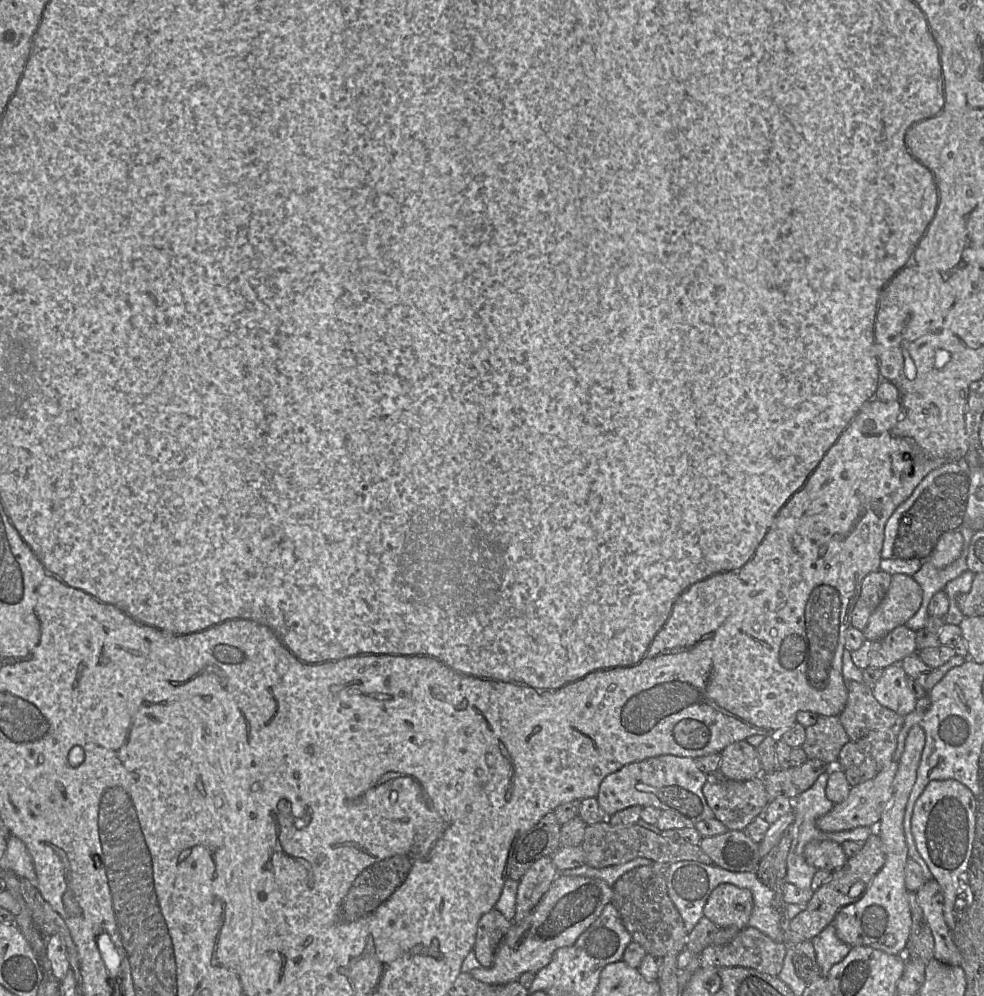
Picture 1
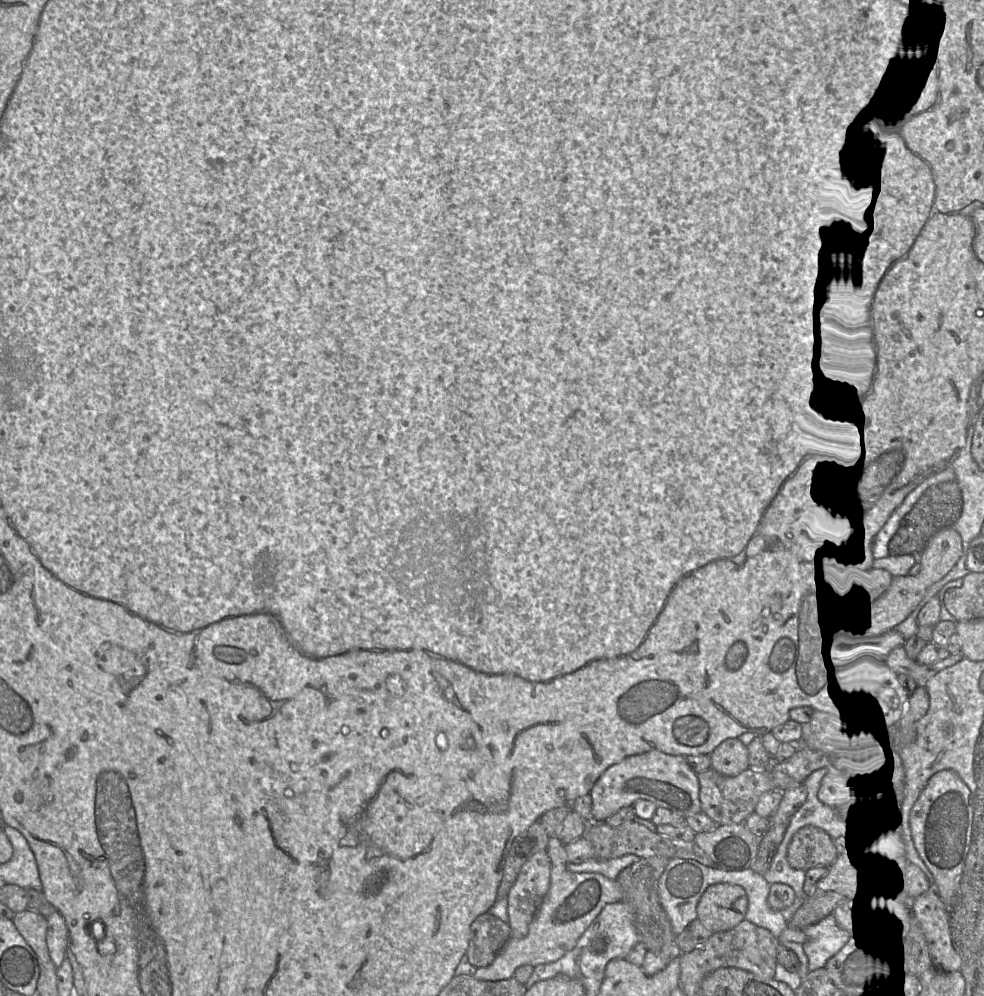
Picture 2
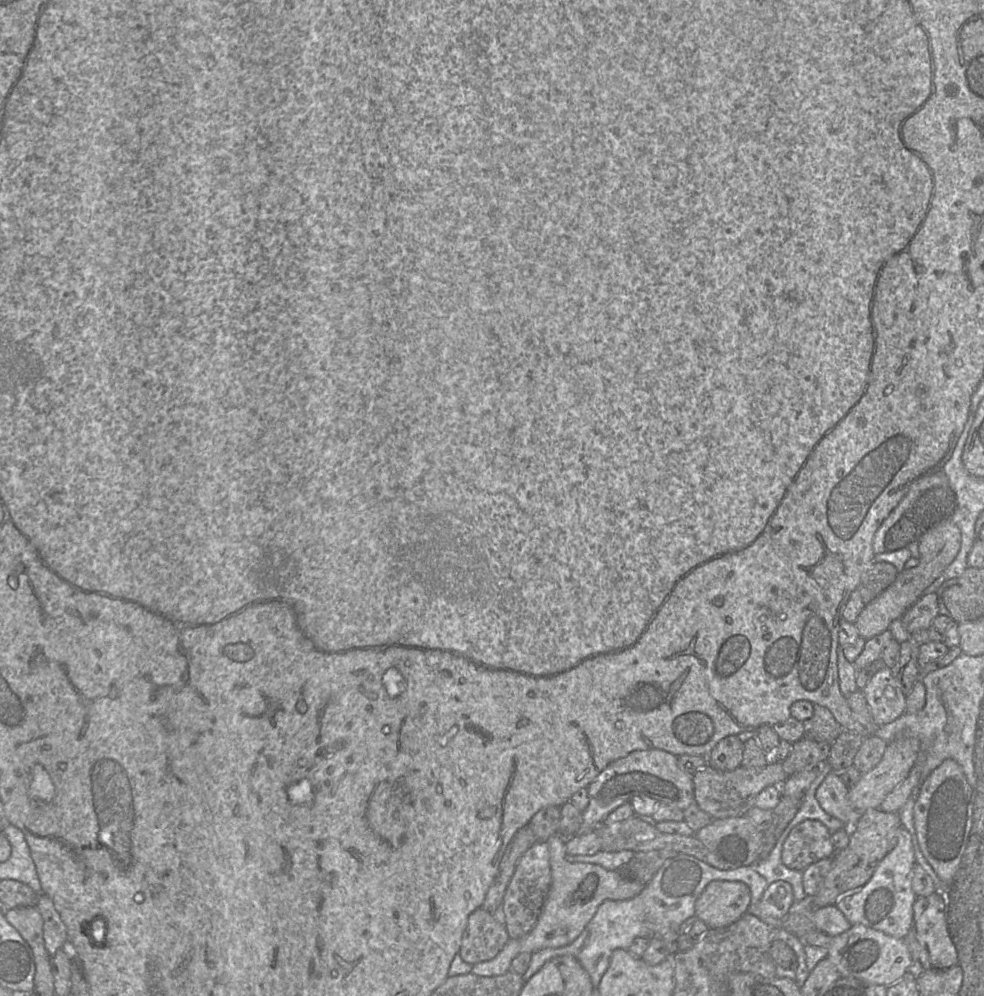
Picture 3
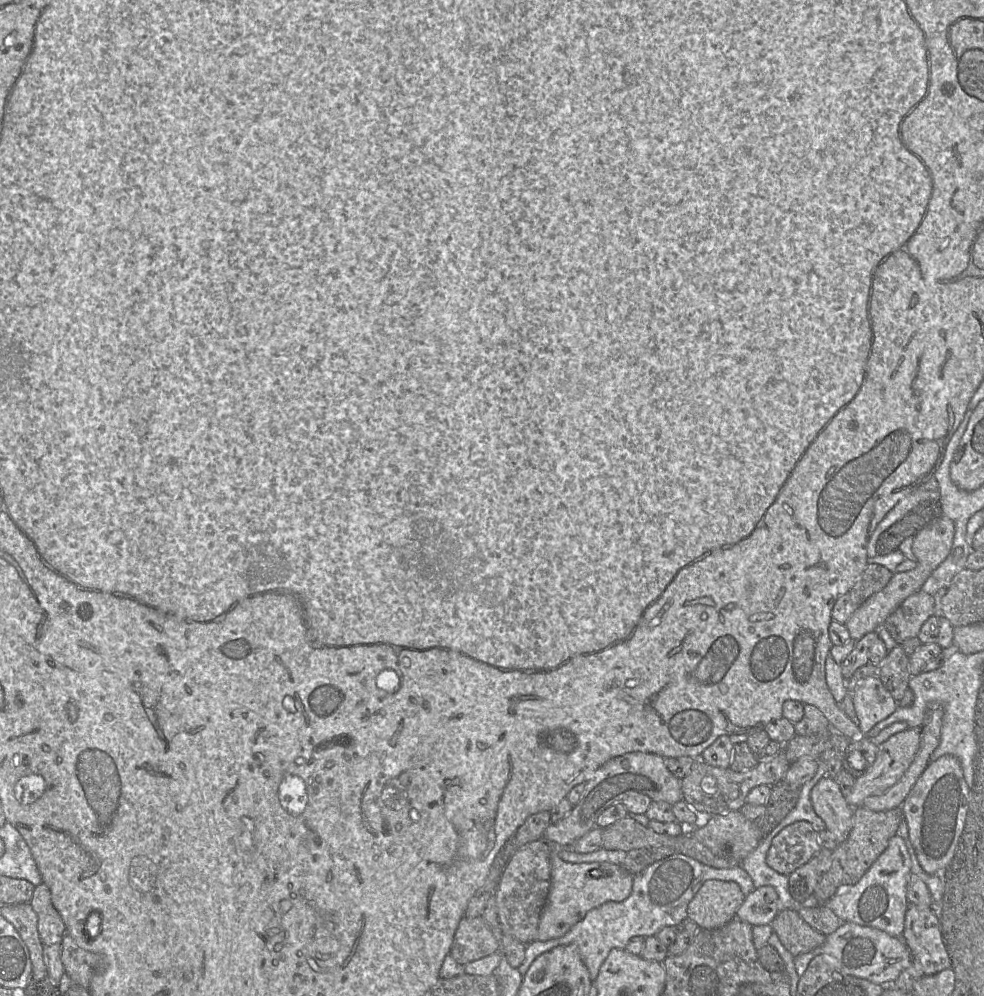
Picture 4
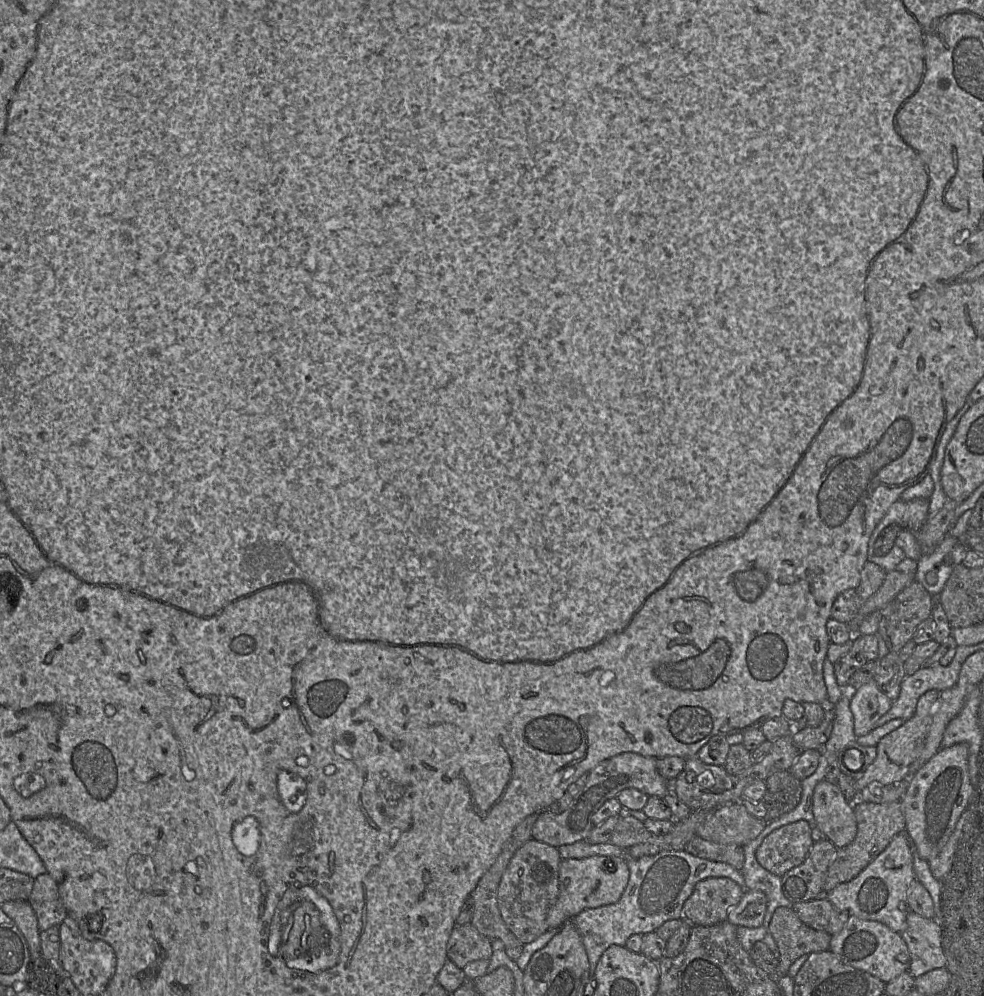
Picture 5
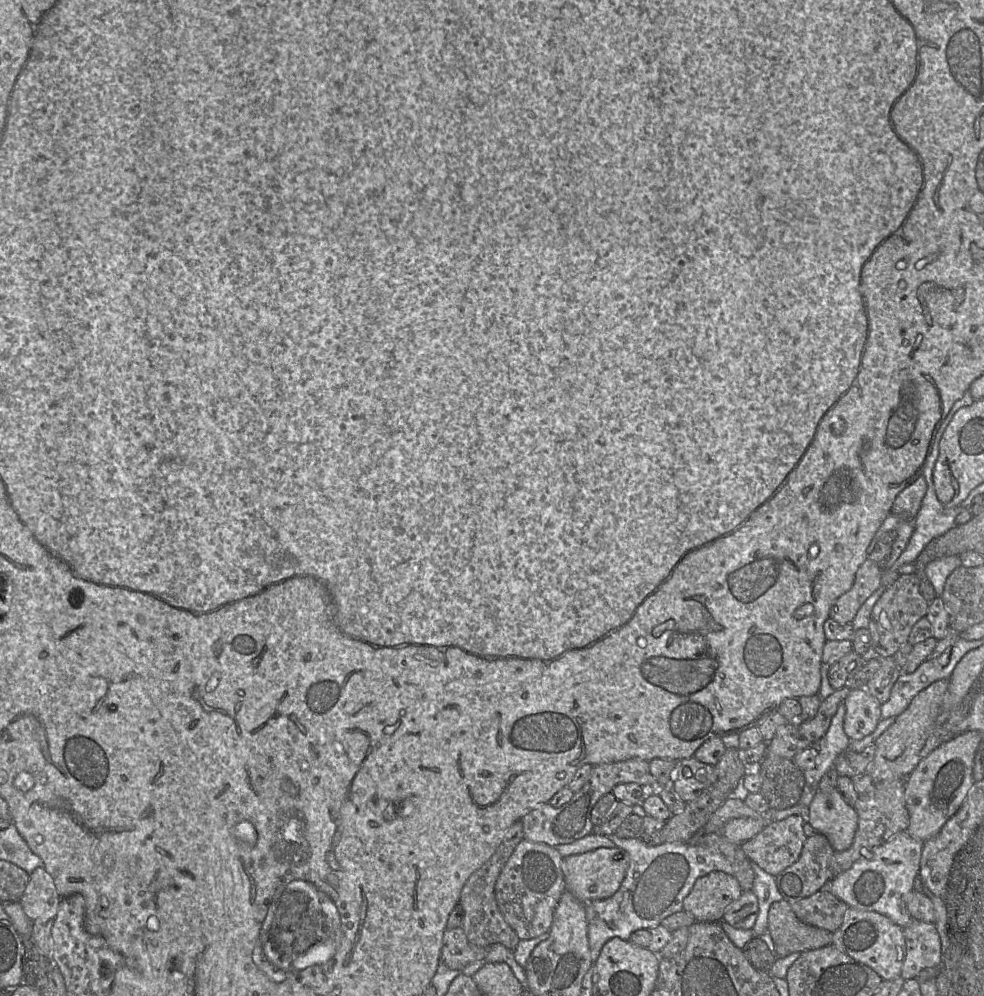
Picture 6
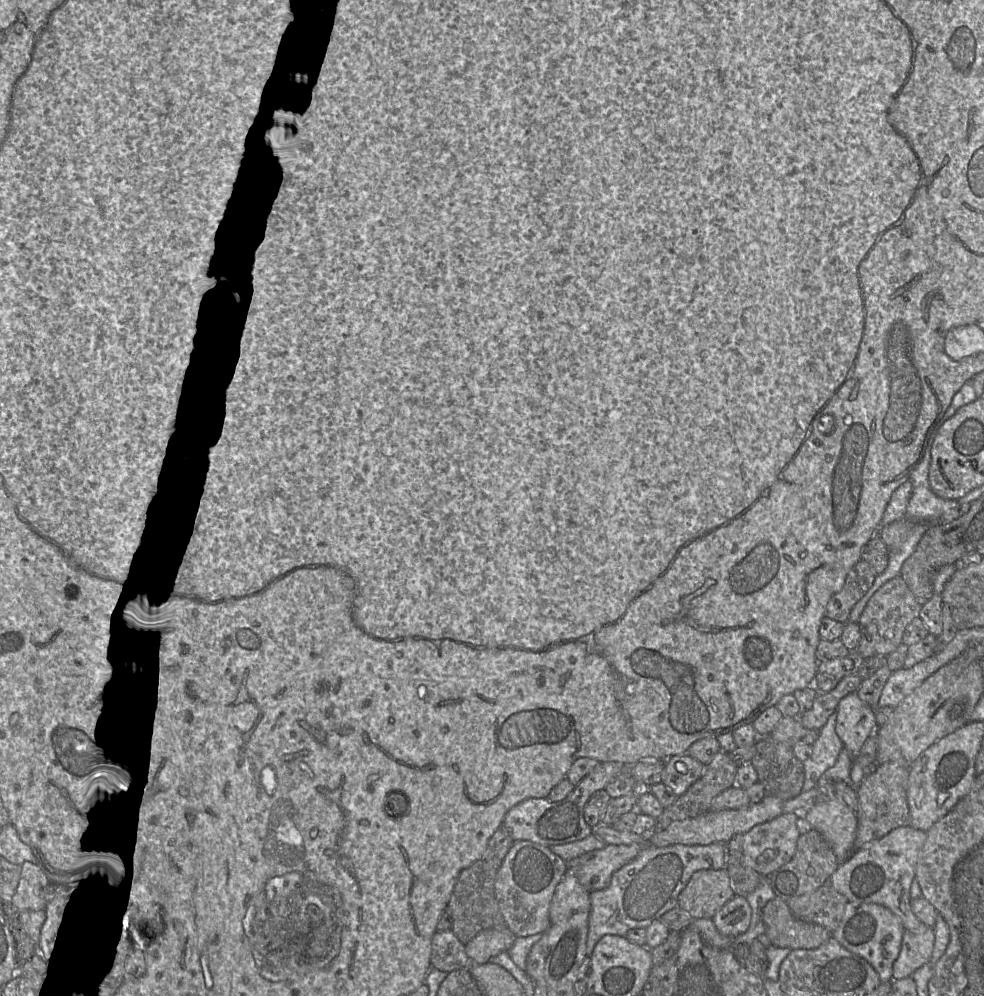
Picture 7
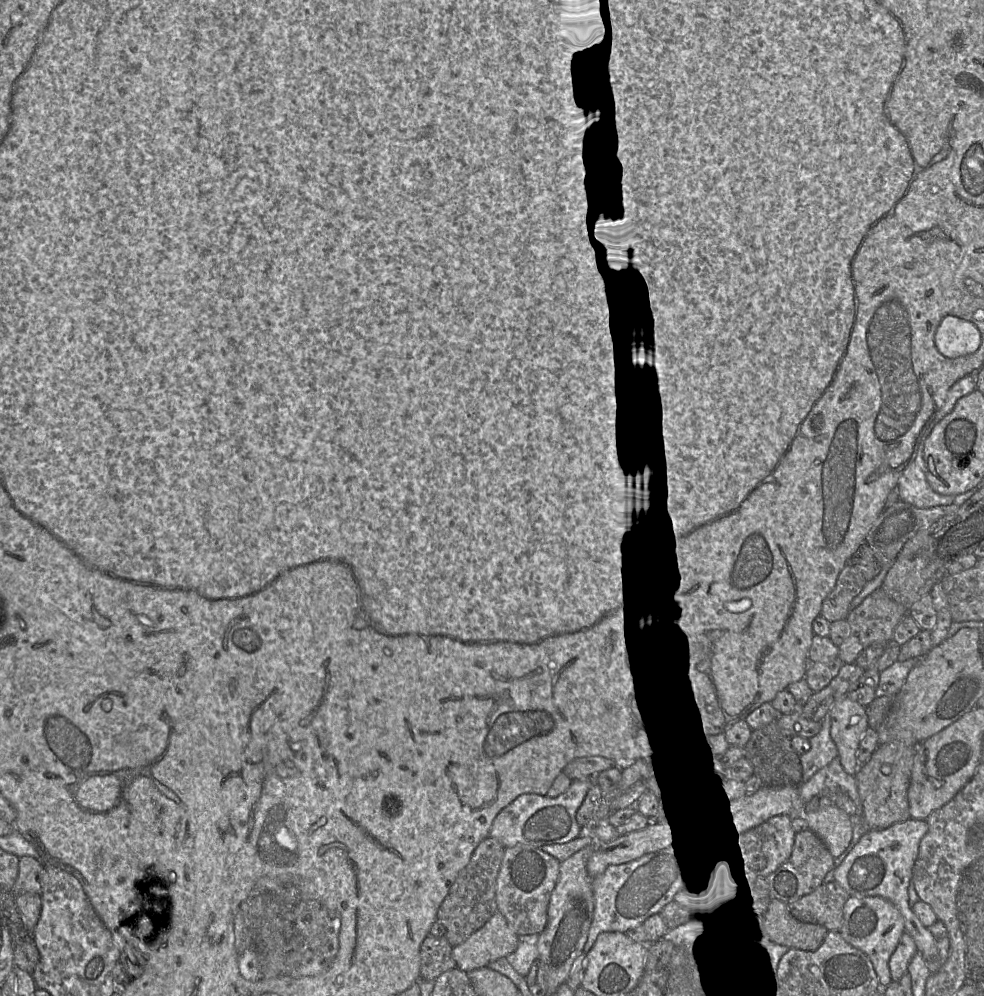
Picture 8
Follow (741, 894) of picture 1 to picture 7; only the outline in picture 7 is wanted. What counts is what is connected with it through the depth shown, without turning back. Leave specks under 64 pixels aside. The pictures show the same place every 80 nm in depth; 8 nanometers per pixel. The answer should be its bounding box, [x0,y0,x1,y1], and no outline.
[678,868,735,919]

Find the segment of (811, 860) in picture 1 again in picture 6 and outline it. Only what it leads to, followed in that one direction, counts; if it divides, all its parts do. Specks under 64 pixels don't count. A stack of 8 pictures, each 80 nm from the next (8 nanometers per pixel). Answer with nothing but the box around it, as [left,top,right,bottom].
[741,815,807,876]

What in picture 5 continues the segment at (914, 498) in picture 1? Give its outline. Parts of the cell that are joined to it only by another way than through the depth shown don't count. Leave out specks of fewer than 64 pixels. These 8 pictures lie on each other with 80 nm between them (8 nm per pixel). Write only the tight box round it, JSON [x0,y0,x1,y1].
[869,499,929,558]

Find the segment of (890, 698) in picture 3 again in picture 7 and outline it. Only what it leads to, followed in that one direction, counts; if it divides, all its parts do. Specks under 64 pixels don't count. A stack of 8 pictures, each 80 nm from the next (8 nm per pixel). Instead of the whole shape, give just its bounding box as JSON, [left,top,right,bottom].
[835,692,878,758]

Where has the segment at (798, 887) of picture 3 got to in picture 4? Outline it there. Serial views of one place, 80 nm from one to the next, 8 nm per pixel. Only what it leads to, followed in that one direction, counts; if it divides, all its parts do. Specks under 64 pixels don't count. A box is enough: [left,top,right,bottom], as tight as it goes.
[741,825,796,910]

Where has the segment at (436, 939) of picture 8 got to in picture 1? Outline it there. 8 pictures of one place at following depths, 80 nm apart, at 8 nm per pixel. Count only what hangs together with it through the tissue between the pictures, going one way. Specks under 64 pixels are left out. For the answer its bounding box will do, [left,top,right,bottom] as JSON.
[472,908,513,967]

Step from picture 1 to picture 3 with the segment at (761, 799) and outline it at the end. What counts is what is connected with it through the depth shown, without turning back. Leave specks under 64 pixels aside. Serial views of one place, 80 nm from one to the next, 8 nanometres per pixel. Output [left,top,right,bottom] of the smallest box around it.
[693,760,787,819]

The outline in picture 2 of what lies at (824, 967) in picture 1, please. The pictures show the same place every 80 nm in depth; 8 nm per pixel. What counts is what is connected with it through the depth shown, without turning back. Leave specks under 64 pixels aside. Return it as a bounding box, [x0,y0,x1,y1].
[803,911,850,969]

